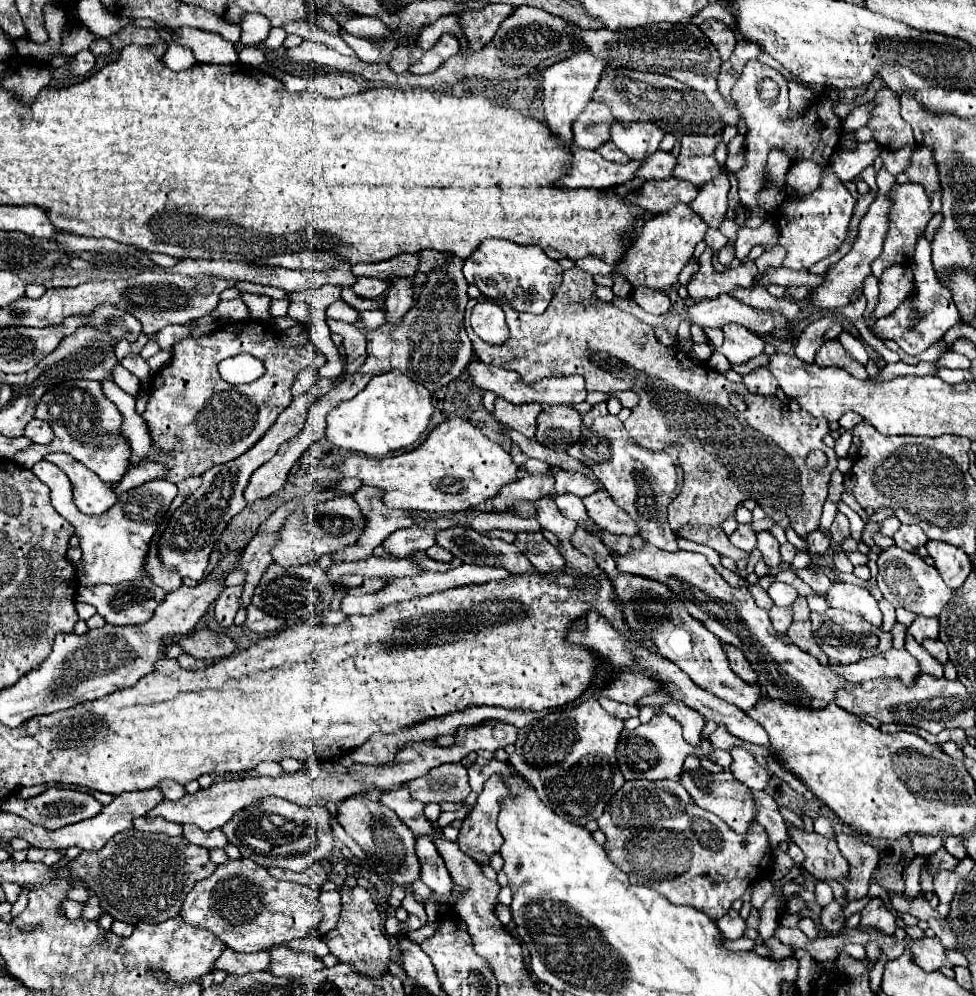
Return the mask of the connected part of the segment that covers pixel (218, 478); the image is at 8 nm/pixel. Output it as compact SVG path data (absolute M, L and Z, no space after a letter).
M309 391L307 395L295 397L291 405L277 417L275 425L247 453L243 453L243 457L237 457L227 465L215 465L203 475L201 487L179 509L175 509L163 535L157 541L159 559L167 569L175 569L177 573L181 573L181 577L191 577L197 581L205 577L209 555L217 539L221 537L227 521L247 505L243 491L247 487L247 481L251 479L251 473L259 469L259 465L267 463L275 455L275 449L279 449L281 443L289 441L303 429L307 421L307 409L311 403L313 403L313 391Z

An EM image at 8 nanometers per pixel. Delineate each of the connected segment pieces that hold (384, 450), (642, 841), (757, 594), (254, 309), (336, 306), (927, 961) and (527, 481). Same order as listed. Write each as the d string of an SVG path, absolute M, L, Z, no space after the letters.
M393 369L375 375L367 383L367 387L361 393L357 393L351 401L341 401L327 415L325 437L335 447L353 453L363 453L367 457L385 457L387 453L413 445L427 429L431 413L431 393L407 375L399 373L399 369Z
M663 779L663 781L627 781L615 797L607 803L607 809L597 819L599 829L607 835L607 855L609 859L629 875L631 883L647 885L667 897L675 905L689 905L703 913L707 913L711 919L721 919L733 905L735 899L739 899L745 889L755 883L759 877L763 877L771 863L771 847L765 829L759 823L751 823L749 831L745 835L737 835L729 829L719 817L713 813L703 811L687 789L679 781Z
M749 585L749 591L753 593L753 597L755 597L755 603L761 607L761 609L771 609L775 603L769 599L769 595L767 595L767 591L765 589L761 589L759 585Z
M243 291L243 303L249 309L249 315L257 321L269 321L269 303L271 299L267 295L255 295L255 293L247 293Z
M339 299L339 301L335 301L333 305L329 305L329 309L327 309L327 317L337 319L337 321L355 323L355 321L359 321L359 311L351 309L343 299Z
M905 937L905 941L907 941L907 945L909 945L911 951L913 951L913 961L915 961L919 967L923 967L925 971L937 971L937 969L943 967L943 965L953 967L953 965L949 963L947 955L945 955L945 947L941 945L939 937L915 941L915 943L913 943L909 937Z
M525 475L515 483L505 485L499 495L493 499L495 509L511 509L513 505L519 505L519 501L537 501L545 497L547 493L553 493L553 477L549 475Z

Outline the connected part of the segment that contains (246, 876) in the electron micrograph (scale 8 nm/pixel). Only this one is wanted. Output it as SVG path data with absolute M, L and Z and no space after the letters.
M239 859L239 861L227 861L225 865L219 865L211 877L199 881L185 897L181 917L193 927L201 927L215 933L215 937L219 937L229 949L255 953L261 949L269 949L273 945L285 945L291 939L307 937L323 917L323 913L317 907L317 897L319 897L317 889L291 883L291 881L273 879L265 867L253 863L251 859Z

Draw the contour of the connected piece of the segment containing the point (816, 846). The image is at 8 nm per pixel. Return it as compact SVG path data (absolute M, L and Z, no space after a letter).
M787 823L787 831L789 837L795 845L799 845L805 853L805 863L803 867L815 877L815 879L839 879L839 877L847 877L847 861L841 857L837 843L827 839L827 837L819 837L819 835L811 835L799 827L795 827L793 823Z

